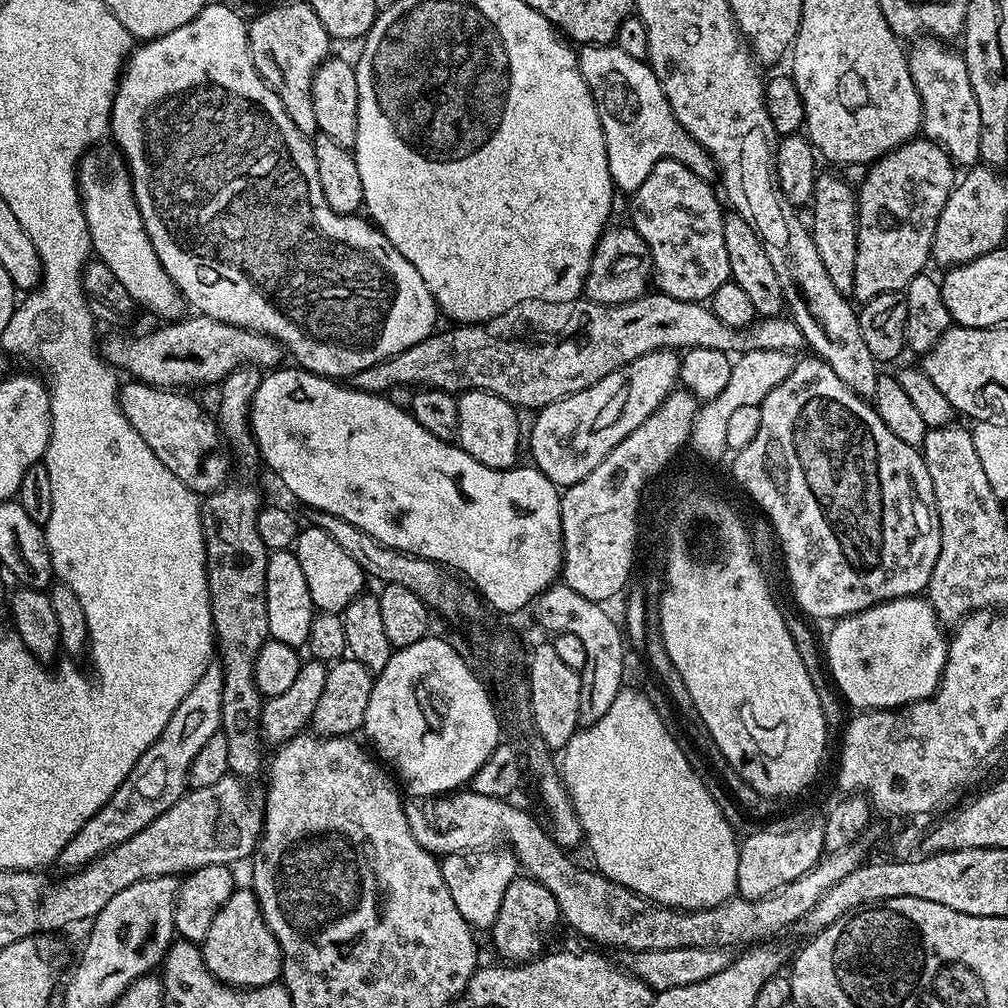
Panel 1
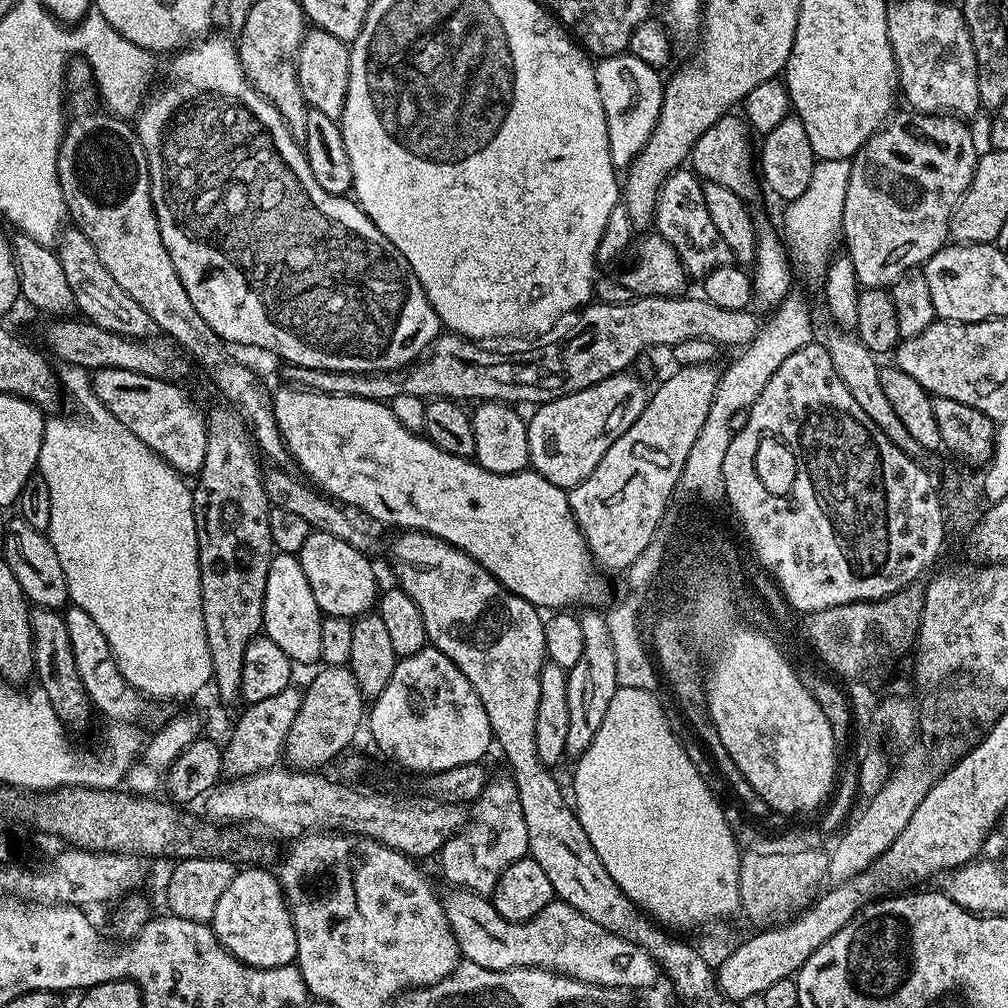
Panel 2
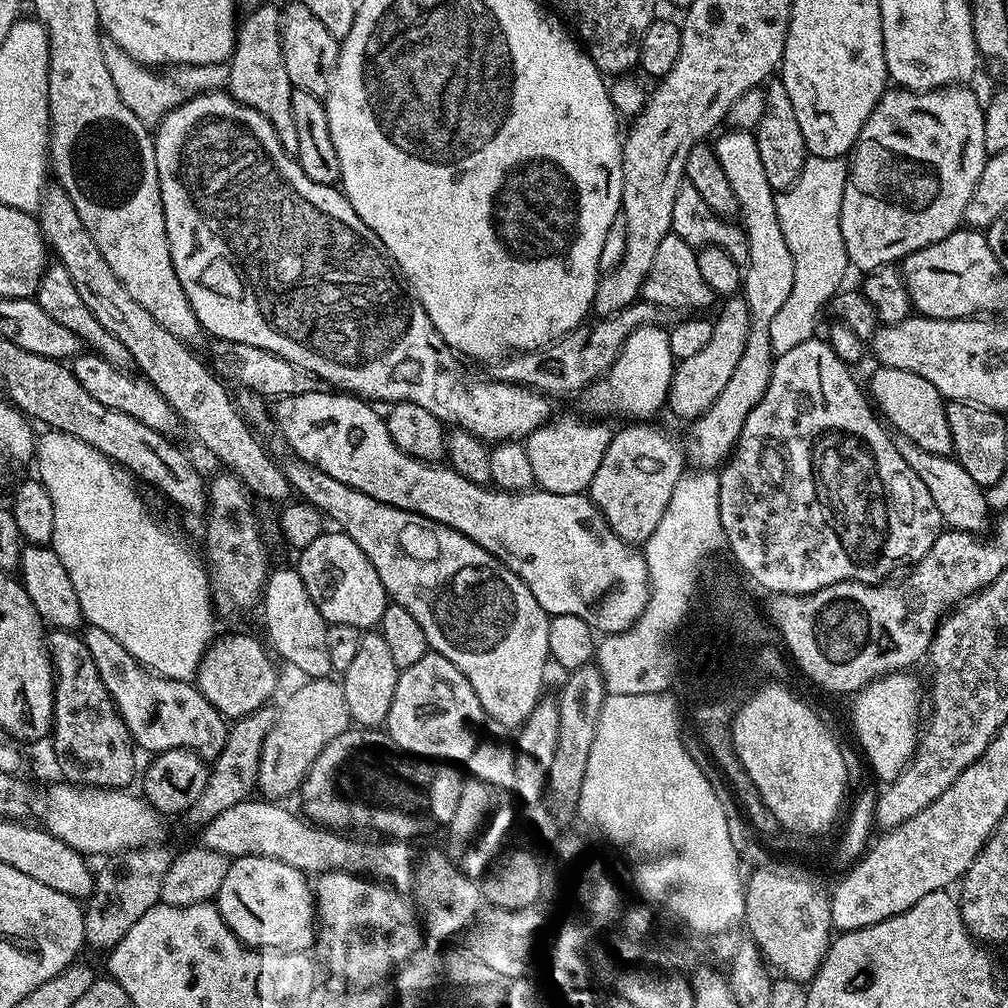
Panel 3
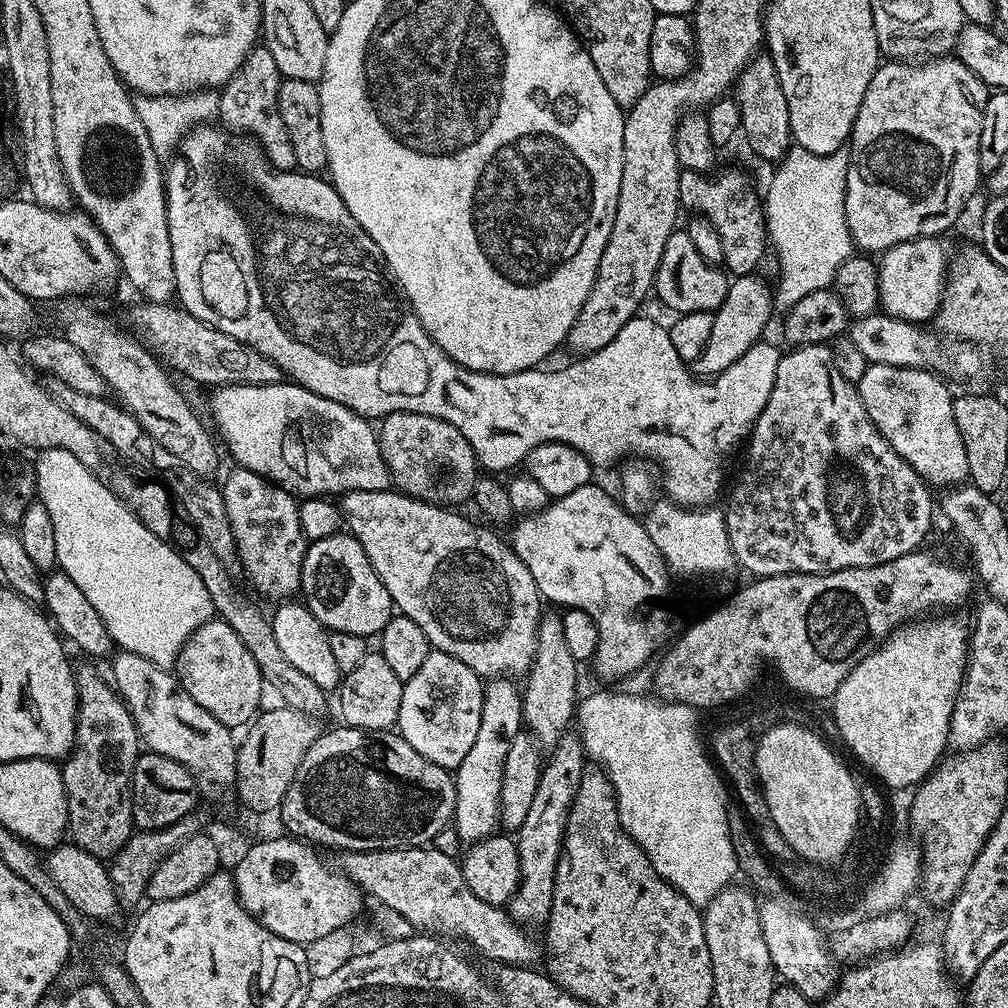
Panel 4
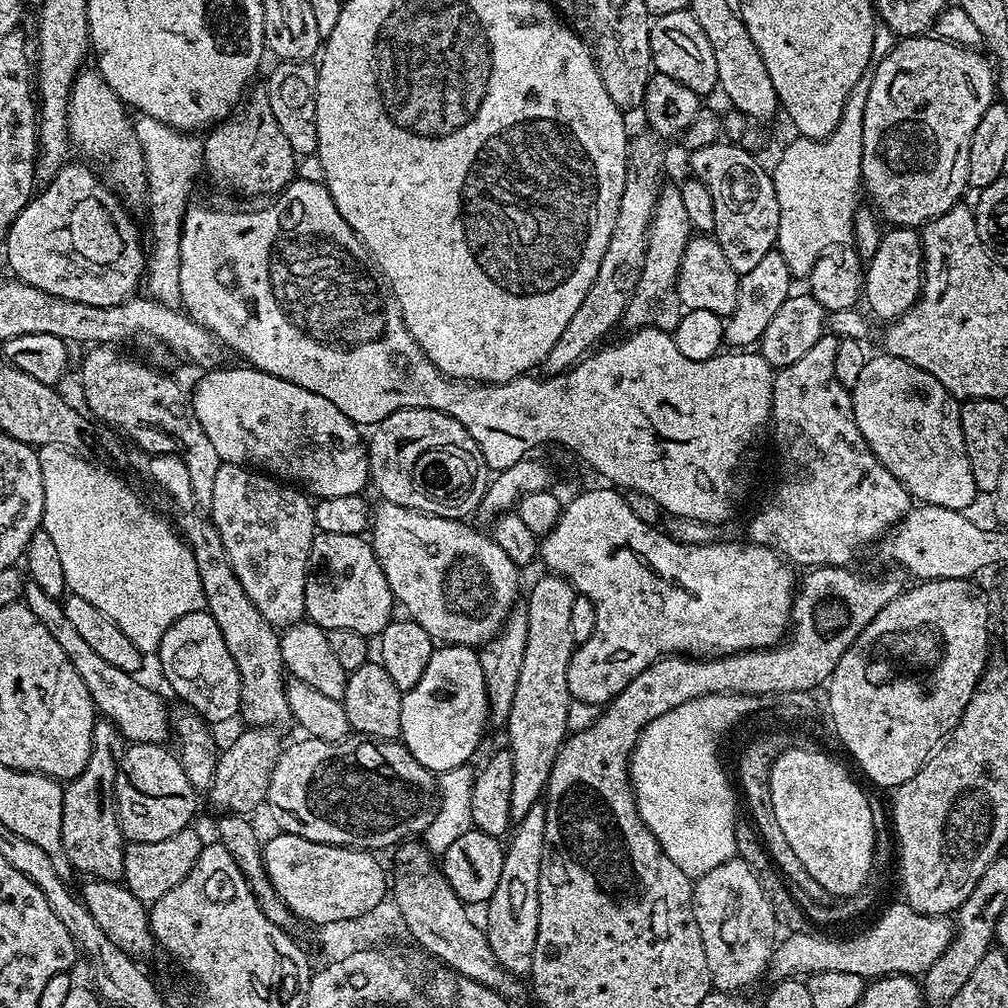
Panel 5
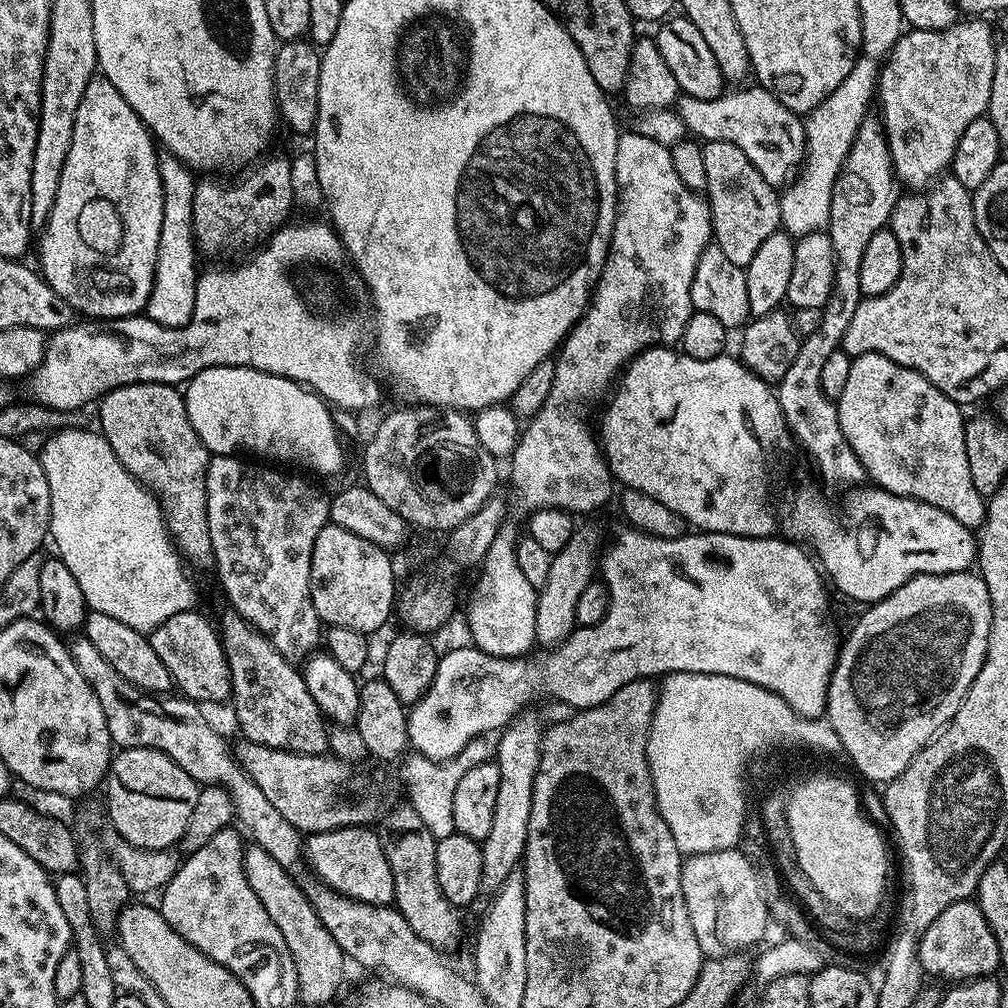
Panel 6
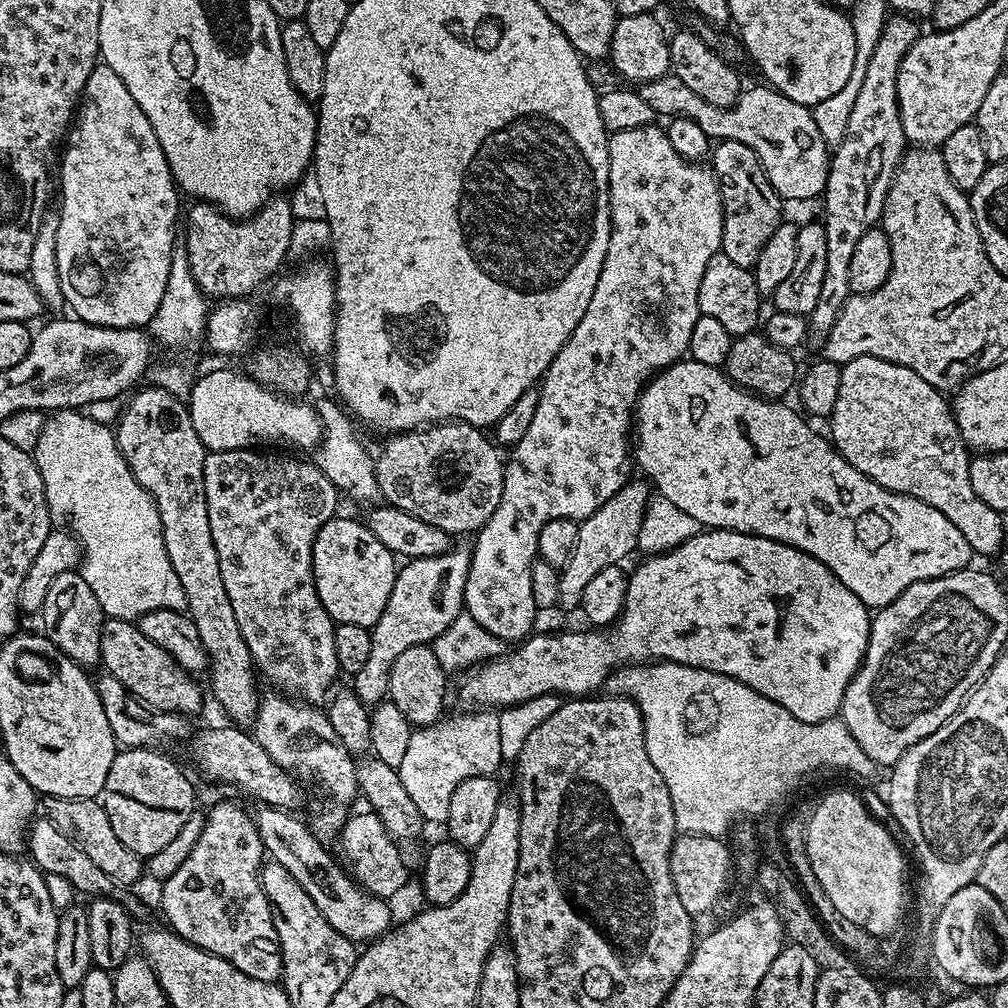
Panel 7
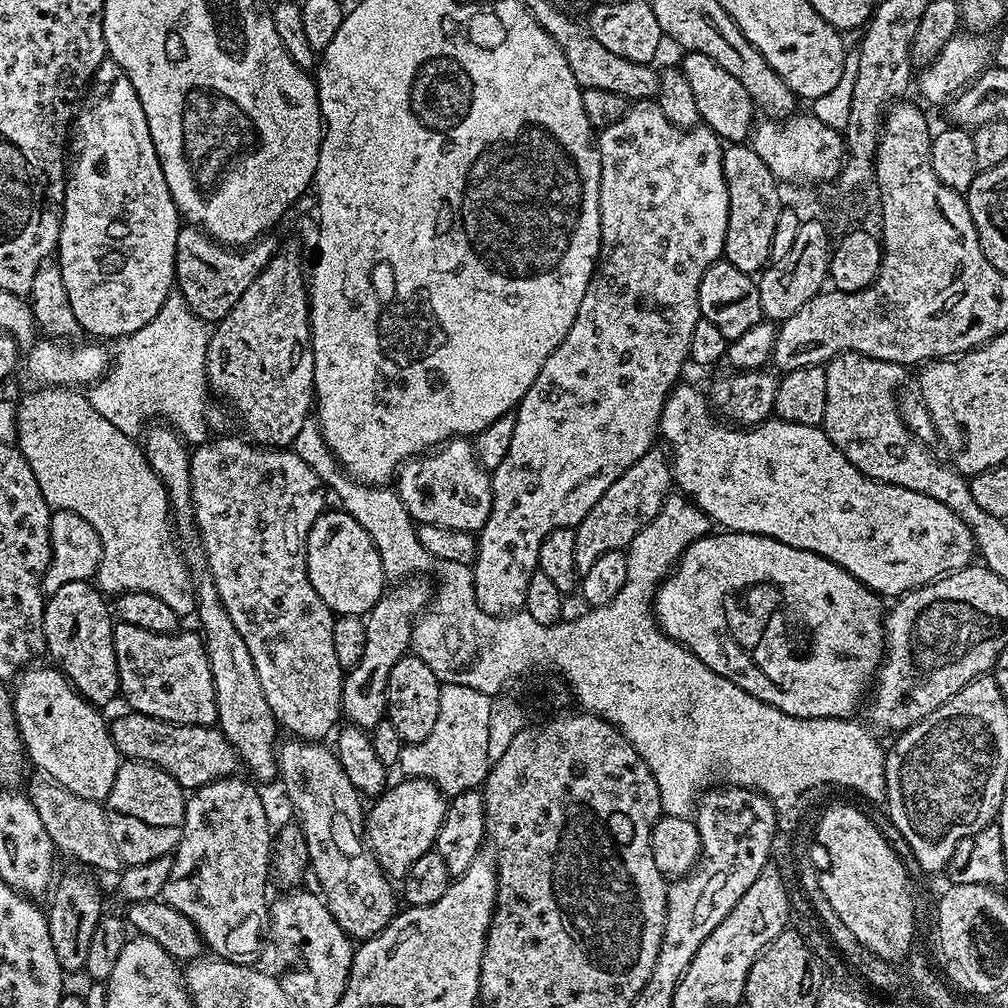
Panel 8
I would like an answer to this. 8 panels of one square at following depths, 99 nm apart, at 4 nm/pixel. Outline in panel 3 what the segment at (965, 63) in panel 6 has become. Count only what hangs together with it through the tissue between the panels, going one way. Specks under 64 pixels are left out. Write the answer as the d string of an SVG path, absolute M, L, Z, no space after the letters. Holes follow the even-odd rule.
M896 86L885 91L870 118L866 118L850 153L840 225L853 269L861 268L861 273L867 274L875 268L903 262L914 250L930 246L961 227L966 202L970 202L970 194L978 186L986 159L984 109L982 100L980 104L968 86L936 88L932 92L911 92Z

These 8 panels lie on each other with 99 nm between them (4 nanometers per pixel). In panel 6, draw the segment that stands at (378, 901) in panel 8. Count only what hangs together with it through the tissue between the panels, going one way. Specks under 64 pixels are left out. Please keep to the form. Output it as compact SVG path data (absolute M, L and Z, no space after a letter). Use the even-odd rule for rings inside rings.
M225 610L218 619L218 631L226 654L228 676L232 679L230 705L236 711L236 720L240 723L239 735L255 744L265 744L267 748L277 748L283 752L325 755L328 752L329 725L318 710L314 698L310 698L310 690L306 690L301 669L293 661L278 654L272 643L237 612Z

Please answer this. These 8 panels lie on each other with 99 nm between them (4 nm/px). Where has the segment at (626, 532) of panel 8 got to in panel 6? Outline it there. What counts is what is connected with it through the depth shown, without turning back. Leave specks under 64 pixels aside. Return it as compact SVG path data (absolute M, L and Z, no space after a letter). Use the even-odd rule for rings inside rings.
M577 527L570 542L562 546L562 550L552 553L550 562L550 574L546 586L542 586L536 593L536 644L540 646L555 646L565 640L569 634L575 632L578 625L576 622L576 607L578 597L582 590L593 583L595 574L598 572L598 557L602 552L600 544L600 532L596 528Z

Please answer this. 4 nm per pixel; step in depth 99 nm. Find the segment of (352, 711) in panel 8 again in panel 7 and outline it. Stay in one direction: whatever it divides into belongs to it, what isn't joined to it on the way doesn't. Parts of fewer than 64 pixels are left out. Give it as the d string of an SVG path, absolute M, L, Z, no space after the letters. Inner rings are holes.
M467 543L459 544L441 556L408 560L399 565L394 578L394 590L390 590L390 598L386 598L386 608L382 610L376 625L370 629L370 655L362 665L362 670L351 677L351 691L356 693L361 703L375 706L385 699L394 658L410 650L410 646L431 645L438 634L442 634L442 630L446 630L450 622L465 611L464 591L472 550Z

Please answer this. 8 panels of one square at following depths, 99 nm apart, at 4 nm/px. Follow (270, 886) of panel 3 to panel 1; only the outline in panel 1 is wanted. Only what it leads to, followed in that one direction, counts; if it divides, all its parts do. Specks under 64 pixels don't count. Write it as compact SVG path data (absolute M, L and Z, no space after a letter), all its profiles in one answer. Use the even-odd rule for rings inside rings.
M240 886L230 894L226 906L218 910L210 931L202 942L204 961L210 970L224 984L233 988L257 988L275 984L284 971L284 959L280 944L268 929L260 903L251 887Z

